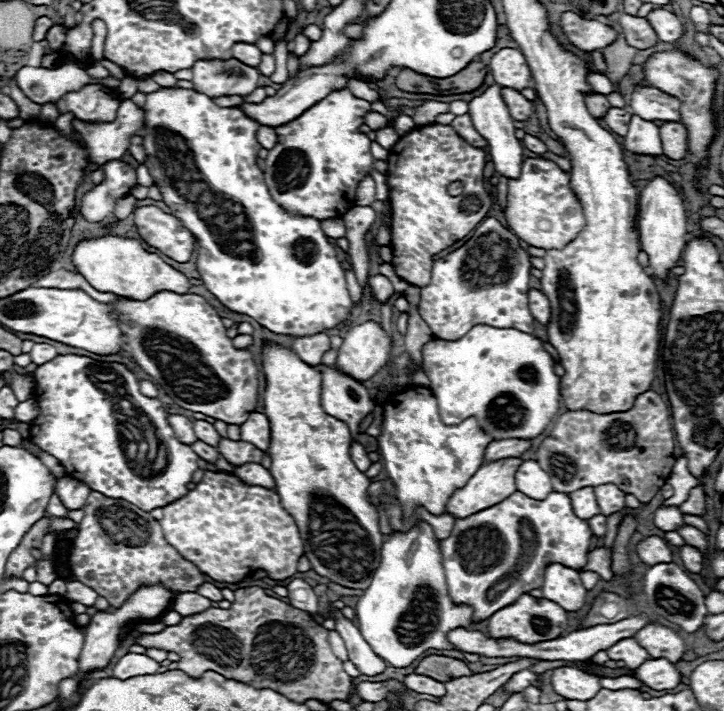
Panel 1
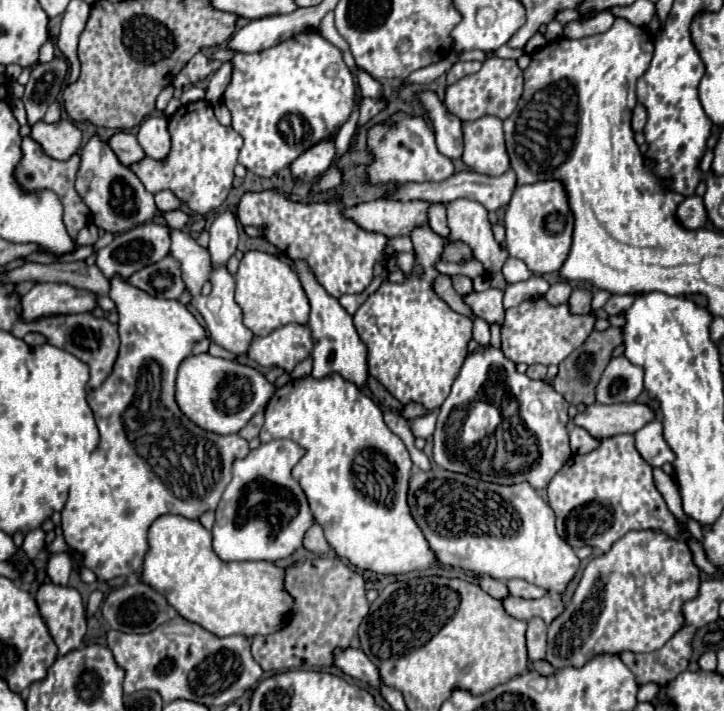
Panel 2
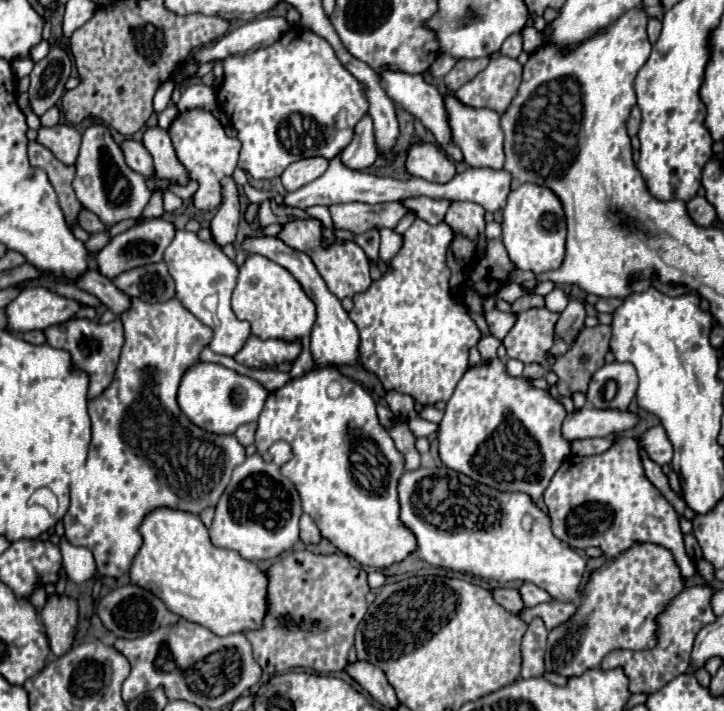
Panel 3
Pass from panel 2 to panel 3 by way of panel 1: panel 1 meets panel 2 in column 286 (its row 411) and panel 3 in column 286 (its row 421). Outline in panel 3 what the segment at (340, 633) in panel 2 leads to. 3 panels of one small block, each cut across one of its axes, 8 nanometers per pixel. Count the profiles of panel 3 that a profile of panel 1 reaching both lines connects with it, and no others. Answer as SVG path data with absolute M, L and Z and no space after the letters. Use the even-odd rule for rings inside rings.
M298 550L270 566L266 574L270 576L270 606L264 618L264 630L246 632L246 638L250 640L254 650L254 658L262 666L262 670L266 674L280 674L288 668L314 668L320 674L344 670L344 664L348 662L348 652L354 644L354 632L368 608L366 594L370 592L370 588L366 584L366 572L356 564L352 566L348 556L342 554L320 556L308 550Z

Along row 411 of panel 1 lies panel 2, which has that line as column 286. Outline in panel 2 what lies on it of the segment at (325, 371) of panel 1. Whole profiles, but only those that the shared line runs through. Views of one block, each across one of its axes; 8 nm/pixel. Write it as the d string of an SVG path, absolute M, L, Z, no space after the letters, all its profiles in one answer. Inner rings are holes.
M292 324L282 326L268 336L254 338L248 356L262 366L280 366L290 374L300 362L304 362L312 354L314 346L316 342L312 338L310 326Z

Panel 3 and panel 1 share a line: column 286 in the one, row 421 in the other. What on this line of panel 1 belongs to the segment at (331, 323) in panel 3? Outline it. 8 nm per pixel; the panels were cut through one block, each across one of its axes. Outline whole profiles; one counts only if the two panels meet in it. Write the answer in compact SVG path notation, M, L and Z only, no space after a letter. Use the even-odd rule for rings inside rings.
M252 412L248 416L248 420L240 426L240 430L242 430L240 440L250 442L250 444L258 446L260 450L268 450L268 446L270 446L270 420L266 414Z

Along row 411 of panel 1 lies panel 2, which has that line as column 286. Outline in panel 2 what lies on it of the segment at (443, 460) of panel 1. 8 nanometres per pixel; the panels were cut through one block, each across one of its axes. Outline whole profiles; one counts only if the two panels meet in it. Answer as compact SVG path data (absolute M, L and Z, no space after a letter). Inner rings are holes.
M336 374L324 380L306 376L280 386L266 406L266 420L260 430L262 442L278 438L290 438L306 448L306 456L296 464L292 476L304 488L316 524L324 528L328 544L340 558L348 560L358 570L370 570L386 576L440 566L440 562L436 562L436 554L432 554L428 540L408 510L408 482L412 474L410 452L406 450L404 442L386 426L382 410L372 398L358 390L356 384ZM386 494L394 494L392 508L386 508L384 504Z

